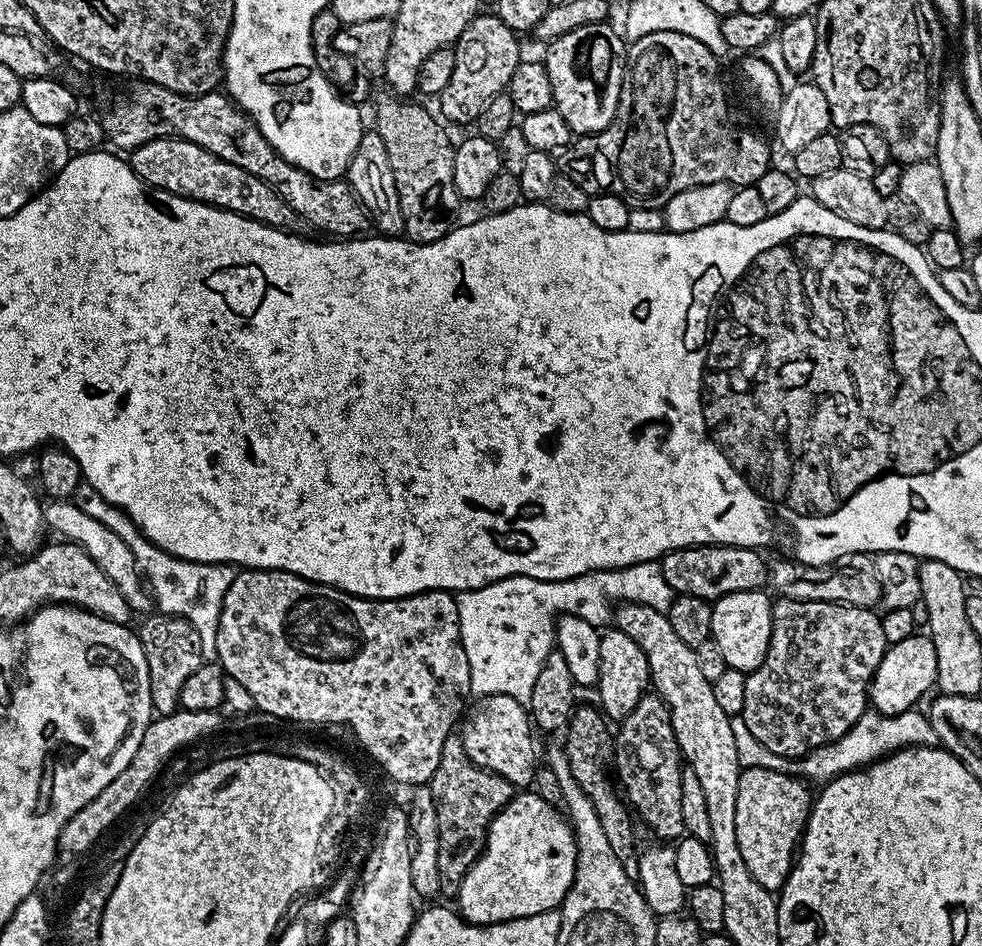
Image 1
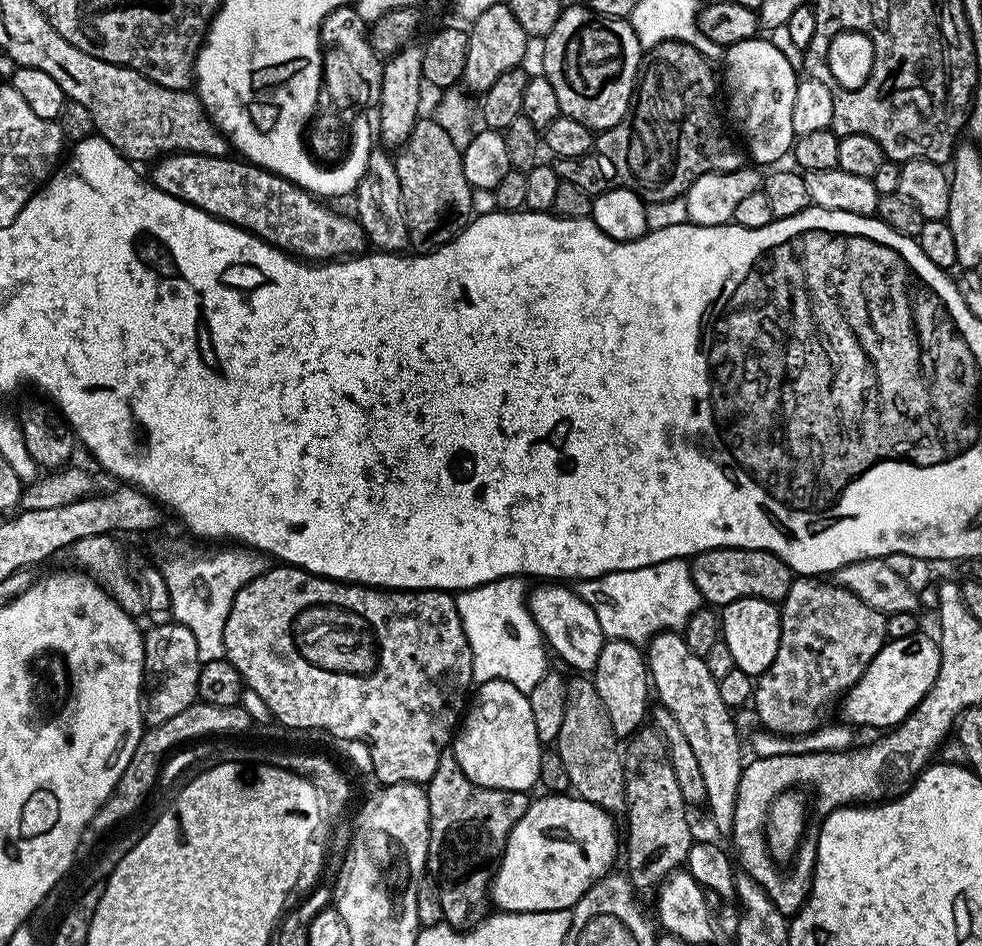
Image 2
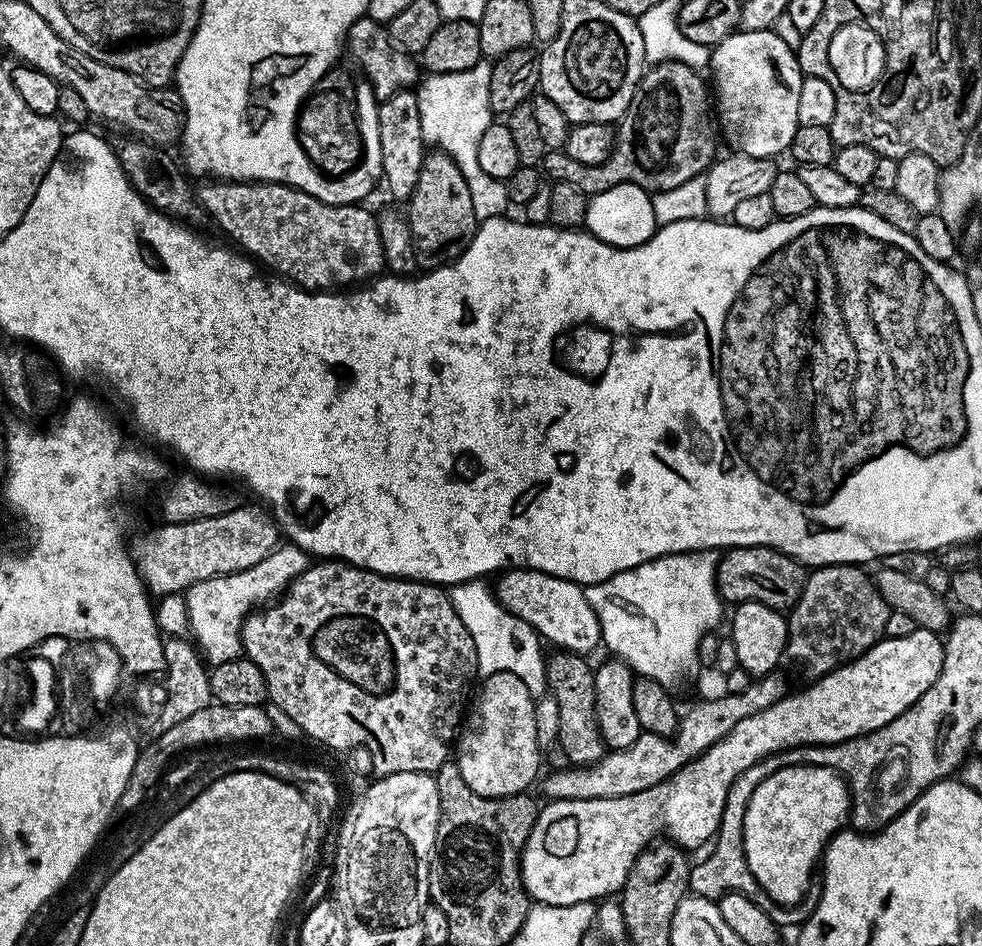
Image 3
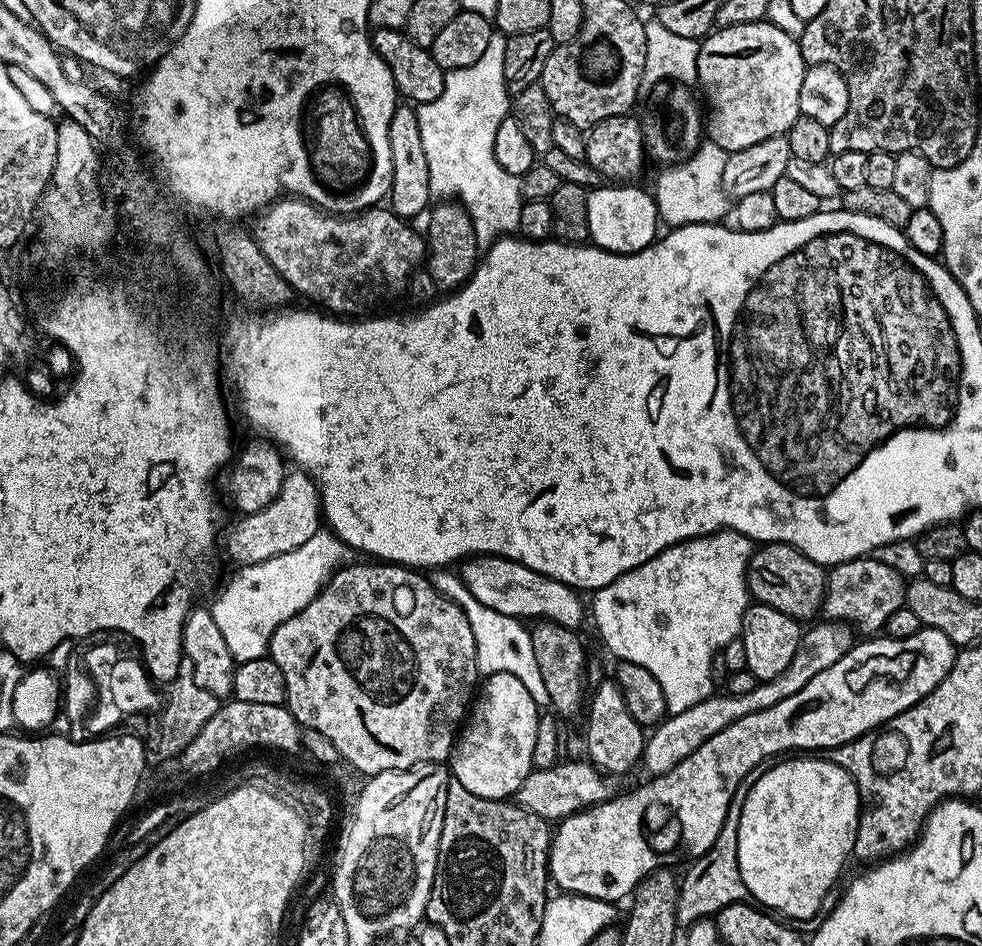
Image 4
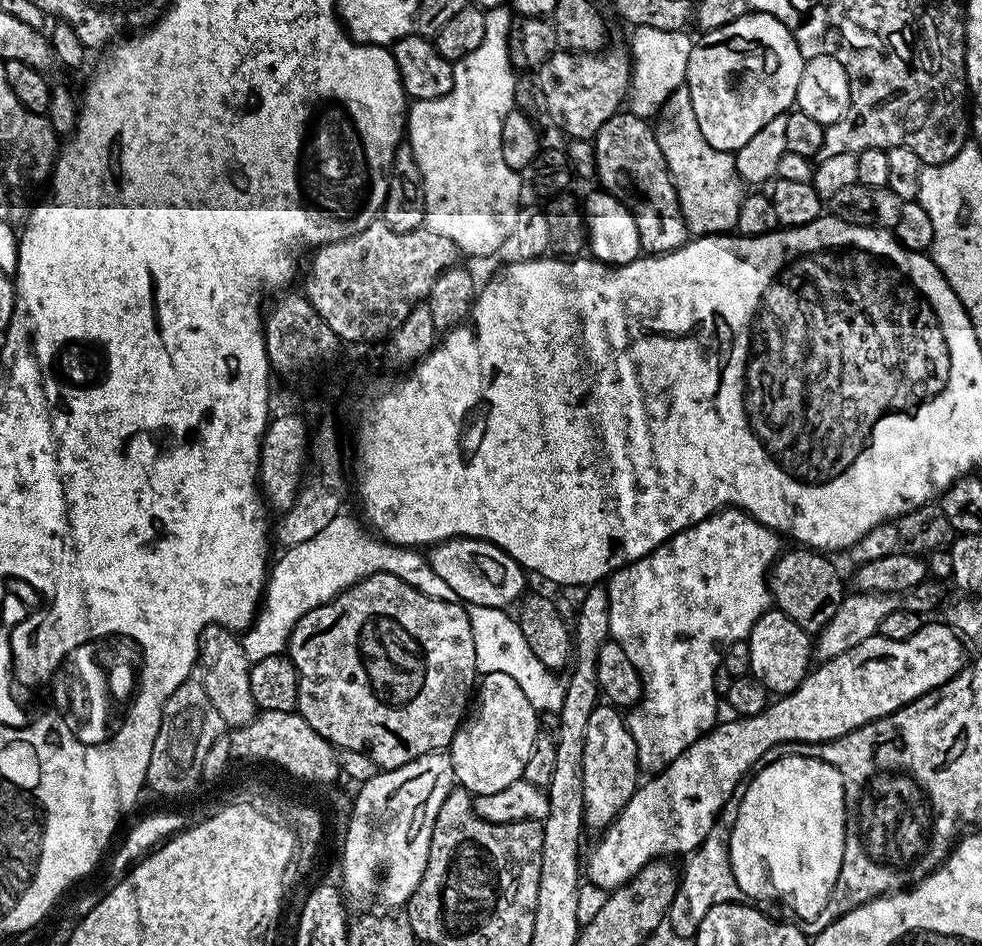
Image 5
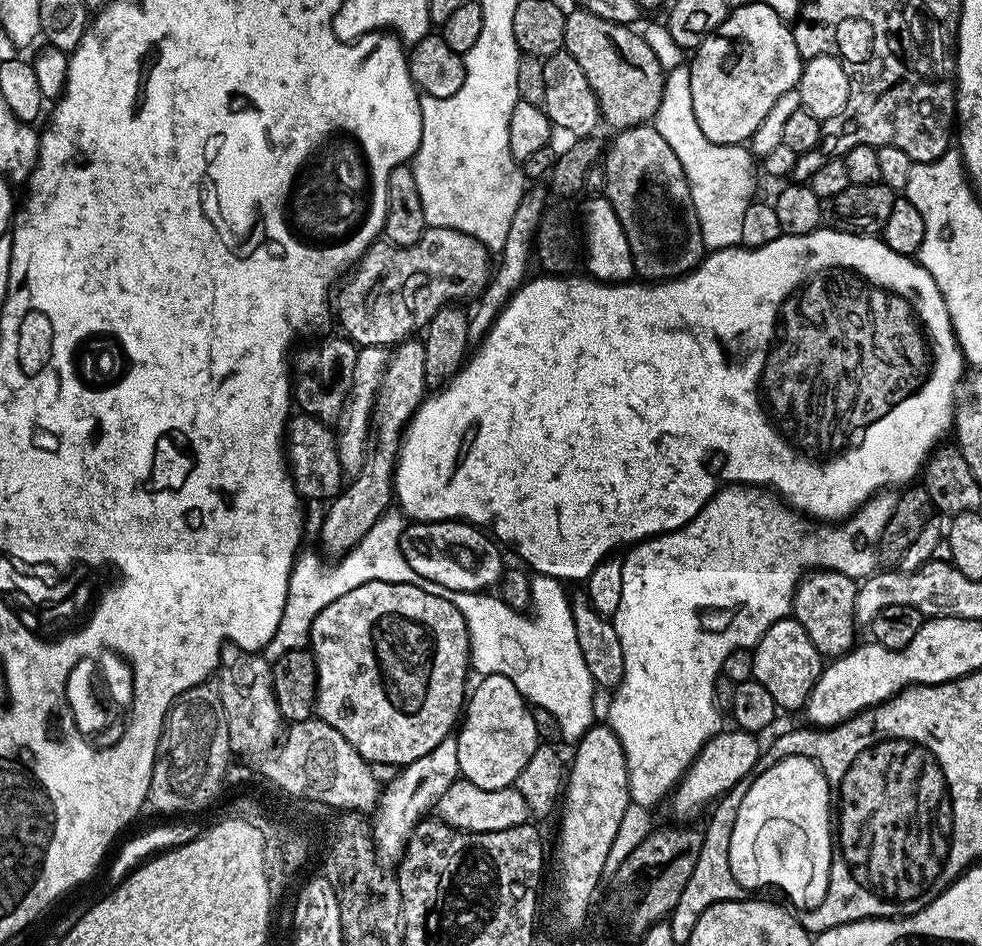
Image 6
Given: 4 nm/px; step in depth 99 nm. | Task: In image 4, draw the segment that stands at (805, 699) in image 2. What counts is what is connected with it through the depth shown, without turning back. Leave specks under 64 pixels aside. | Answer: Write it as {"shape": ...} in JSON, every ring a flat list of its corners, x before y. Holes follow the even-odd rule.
{"shape":[[875,555,859,556,841,564,833,564,827,569,827,574,823,615,829,620,852,625,857,633,879,633,886,618,890,618,894,610,905,607,904,599,908,589,905,573,877,560]]}

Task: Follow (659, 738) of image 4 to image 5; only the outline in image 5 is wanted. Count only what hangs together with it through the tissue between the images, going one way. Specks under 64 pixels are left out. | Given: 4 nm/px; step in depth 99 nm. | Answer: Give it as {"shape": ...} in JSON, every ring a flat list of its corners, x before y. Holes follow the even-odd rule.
{"shape":[[931,582,919,584,917,588,911,590,903,597,894,592,861,592,859,590,845,595,842,606,838,606,838,611,834,614,834,618,830,618,830,622,826,622,826,626,815,637,814,640,814,656,817,661,833,660,838,658,838,654,846,654,846,650,854,650,854,646,858,646,858,642,866,642,866,638,877,635,880,630,882,618,886,618,886,614,891,614,893,610,903,607,914,610,921,614,927,614,936,603,939,605,940,592]]}

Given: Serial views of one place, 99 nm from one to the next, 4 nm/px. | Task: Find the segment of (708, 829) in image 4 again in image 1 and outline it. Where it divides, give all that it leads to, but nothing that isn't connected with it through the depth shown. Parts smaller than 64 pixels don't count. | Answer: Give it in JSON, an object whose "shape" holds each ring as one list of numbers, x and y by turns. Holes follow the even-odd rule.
{"shape":[[917,634,905,638,903,642,890,644,872,679,871,707,883,715,898,715,908,709,915,709,920,704,919,700,936,688,937,674,938,654,934,650,931,635],[524,790,512,800,488,825,484,851,472,868,460,880,458,911,470,924,501,924,507,920,530,918,534,914,555,912,563,904,576,873,576,835,559,807,547,804,536,792]]}

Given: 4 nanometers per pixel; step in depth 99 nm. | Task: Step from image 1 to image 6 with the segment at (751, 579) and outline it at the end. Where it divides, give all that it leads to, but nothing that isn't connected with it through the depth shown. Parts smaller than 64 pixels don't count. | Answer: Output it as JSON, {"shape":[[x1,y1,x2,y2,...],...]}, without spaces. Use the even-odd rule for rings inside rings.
{"shape":[[812,570,801,579,796,588,796,597,792,599,791,615,810,634,810,642,819,650,821,657,835,658,844,656,857,647,856,590,858,584,851,576,841,572]]}

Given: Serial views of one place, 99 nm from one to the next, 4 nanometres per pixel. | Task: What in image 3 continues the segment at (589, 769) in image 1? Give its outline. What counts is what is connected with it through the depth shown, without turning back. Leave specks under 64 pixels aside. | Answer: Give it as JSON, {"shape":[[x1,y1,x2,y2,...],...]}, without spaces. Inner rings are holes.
{"shape":[[558,650,545,661,546,686,558,705,557,745,561,747,571,765,587,767,604,756,606,745,601,738,596,720,595,669,581,653]]}

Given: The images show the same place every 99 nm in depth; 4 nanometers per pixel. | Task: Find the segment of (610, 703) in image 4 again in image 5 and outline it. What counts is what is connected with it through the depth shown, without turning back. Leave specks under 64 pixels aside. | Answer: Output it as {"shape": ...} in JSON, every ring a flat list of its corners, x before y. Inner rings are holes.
{"shape":[[607,702,597,703,586,725,586,747,582,757,585,825,589,829,603,830,612,824,626,802,630,802,641,780,638,746,634,742,634,734,630,734,628,729,625,713]]}

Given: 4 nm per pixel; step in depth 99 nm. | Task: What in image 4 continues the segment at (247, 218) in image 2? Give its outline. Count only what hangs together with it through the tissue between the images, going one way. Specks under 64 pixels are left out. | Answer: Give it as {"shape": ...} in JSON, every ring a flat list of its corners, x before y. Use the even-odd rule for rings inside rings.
{"shape":[[281,198,272,201,267,208,261,208,251,221,250,231,262,254,270,258,270,266,282,274,293,293,313,300,325,313,341,318,357,315,356,304,368,308,376,304,387,292,396,292,405,287,408,277,417,271,416,264,425,259,426,240,412,229,409,221,400,219,387,206,373,206,362,212,333,214,317,208,310,200,303,198]]}

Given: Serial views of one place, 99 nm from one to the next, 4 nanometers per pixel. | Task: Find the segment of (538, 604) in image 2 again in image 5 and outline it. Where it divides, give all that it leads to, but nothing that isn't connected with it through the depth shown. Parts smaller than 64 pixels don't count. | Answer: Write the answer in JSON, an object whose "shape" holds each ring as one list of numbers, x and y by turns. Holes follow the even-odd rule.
{"shape":[[455,536,453,540,443,540,441,544,431,545,427,553,430,566,450,590,454,590,456,600,468,606,507,609,524,596,525,569,510,554,488,540,475,540,469,536]]}

